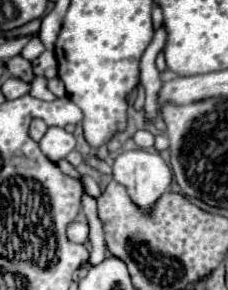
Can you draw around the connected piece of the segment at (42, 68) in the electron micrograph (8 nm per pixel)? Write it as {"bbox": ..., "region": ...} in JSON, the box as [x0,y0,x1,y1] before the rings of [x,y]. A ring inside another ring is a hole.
{"bbox":[34,50,58,78],"region":[[[46,50],[42,52],[34,62],[34,74],[36,76],[44,76],[44,78],[56,78],[58,74],[58,66],[56,66],[56,58],[54,58],[54,52]]]}

